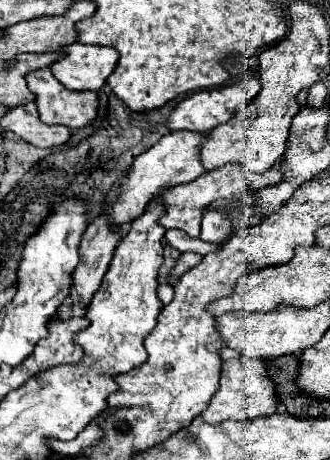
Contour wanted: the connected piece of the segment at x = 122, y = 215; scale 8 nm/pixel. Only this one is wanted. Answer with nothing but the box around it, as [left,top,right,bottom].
[111,131,205,227]

